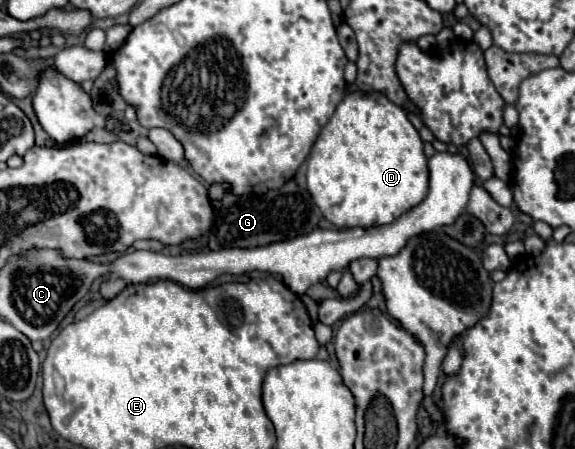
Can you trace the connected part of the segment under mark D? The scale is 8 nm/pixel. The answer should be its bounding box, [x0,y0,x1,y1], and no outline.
[307,93,427,227]

